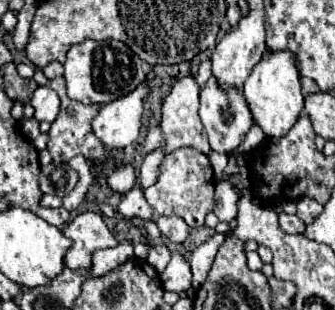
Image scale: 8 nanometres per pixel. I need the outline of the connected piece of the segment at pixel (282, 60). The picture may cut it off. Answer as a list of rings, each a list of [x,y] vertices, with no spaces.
[[[280,51],[270,53],[268,59],[262,59],[244,83],[244,99],[254,117],[254,123],[262,127],[266,137],[284,137],[288,129],[298,121],[304,109],[304,97],[300,93],[300,75],[294,65],[292,53]]]

